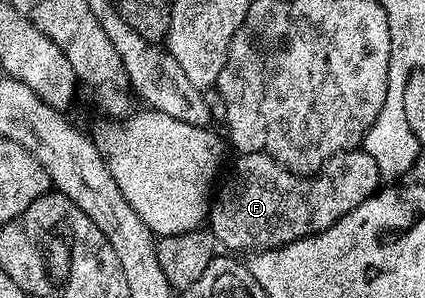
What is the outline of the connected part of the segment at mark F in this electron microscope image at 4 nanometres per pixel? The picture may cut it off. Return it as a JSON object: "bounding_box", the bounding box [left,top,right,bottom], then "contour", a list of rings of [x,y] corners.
{"bounding_box":[207,148,383,255],"contour":[[[364,148],[345,150],[342,154],[336,154],[324,169],[312,176],[292,174],[285,167],[278,166],[276,160],[266,154],[242,154],[236,160],[238,162],[233,175],[220,183],[212,200],[207,226],[218,247],[226,246],[229,249],[226,251],[236,252],[238,255],[278,250],[295,241],[312,238],[314,234],[322,234],[343,216],[359,208],[359,204],[363,204],[383,186],[379,168]]]}

